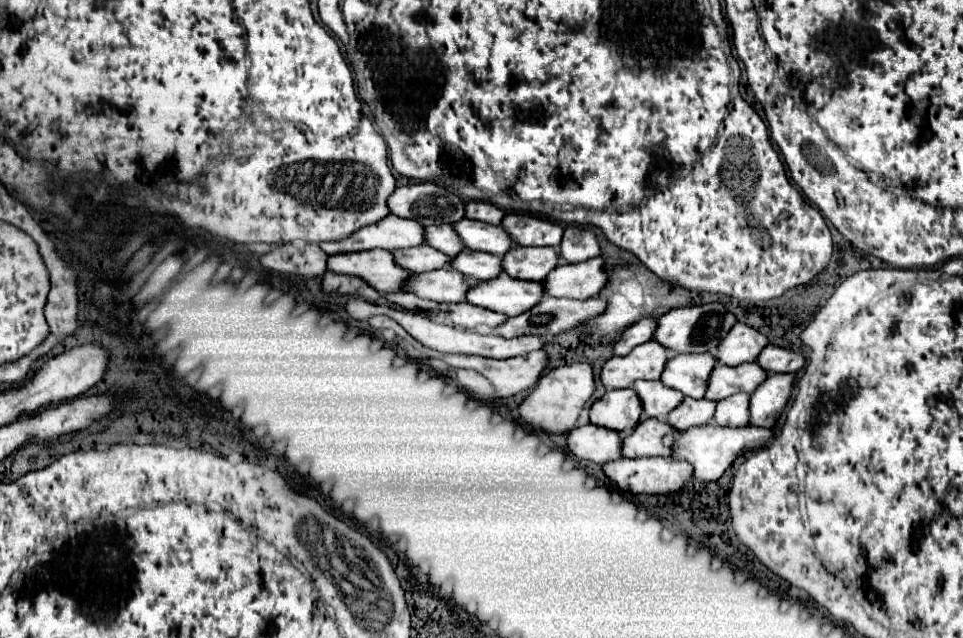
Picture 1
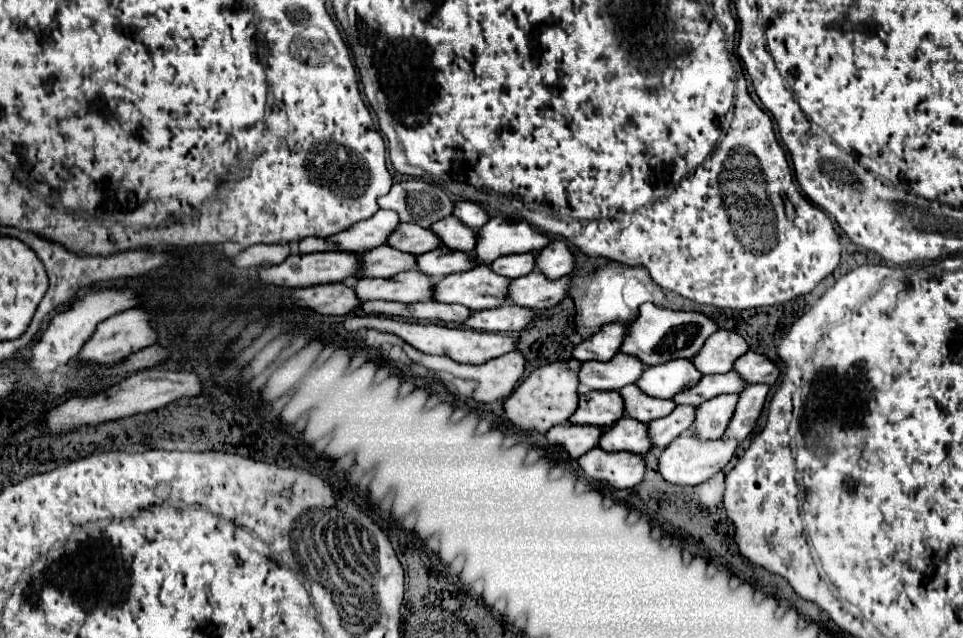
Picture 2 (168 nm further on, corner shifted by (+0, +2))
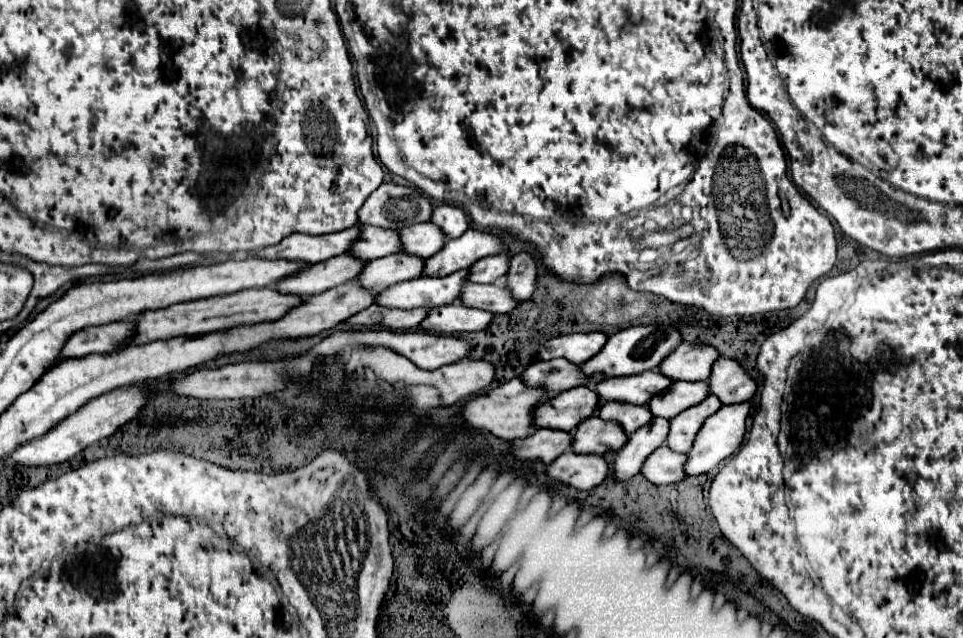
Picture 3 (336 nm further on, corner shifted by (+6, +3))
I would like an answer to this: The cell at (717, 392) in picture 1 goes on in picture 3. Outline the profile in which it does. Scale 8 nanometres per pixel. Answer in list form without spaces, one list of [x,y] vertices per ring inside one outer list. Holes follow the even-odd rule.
[[[676,381],[668,391],[654,395],[648,403],[652,415],[672,419],[680,411],[698,405],[704,397],[710,395],[710,387],[706,381]]]

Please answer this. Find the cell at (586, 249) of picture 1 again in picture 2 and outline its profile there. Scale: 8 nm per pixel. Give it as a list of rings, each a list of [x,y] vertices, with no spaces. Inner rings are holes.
[[[554,240],[536,254],[536,268],[548,278],[558,280],[572,272],[574,256],[564,240]]]

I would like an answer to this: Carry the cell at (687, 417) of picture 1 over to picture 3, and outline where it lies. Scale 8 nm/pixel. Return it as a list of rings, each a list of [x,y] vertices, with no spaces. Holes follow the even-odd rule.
[[[654,417],[652,425],[644,425],[638,431],[634,431],[634,435],[628,437],[628,443],[616,455],[614,465],[616,479],[628,479],[642,469],[648,455],[666,443],[670,431],[668,425],[670,425],[668,419]]]

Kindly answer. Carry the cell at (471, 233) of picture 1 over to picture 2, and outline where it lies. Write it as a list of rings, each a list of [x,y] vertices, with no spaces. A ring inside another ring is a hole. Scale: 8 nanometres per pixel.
[[[454,216],[438,220],[438,224],[432,224],[430,230],[450,250],[458,250],[458,252],[474,250],[474,230],[466,228],[464,224],[460,224]]]

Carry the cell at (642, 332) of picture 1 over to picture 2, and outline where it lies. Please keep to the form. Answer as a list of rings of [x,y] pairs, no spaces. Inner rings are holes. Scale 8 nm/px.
[[[606,324],[594,336],[590,336],[588,340],[574,346],[572,358],[580,360],[580,362],[582,360],[608,362],[620,350],[624,334],[626,334],[624,324]]]

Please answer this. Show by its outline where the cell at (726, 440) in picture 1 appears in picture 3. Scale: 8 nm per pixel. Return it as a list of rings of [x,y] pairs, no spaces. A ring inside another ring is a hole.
[[[662,445],[650,455],[650,459],[644,461],[642,473],[654,485],[678,483],[686,477],[686,471],[684,471],[686,461],[688,461],[688,455],[672,451],[668,445]]]

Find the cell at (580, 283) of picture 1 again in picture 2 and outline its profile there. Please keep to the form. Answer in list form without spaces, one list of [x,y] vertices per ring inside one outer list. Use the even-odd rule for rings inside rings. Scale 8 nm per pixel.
[[[534,270],[518,280],[510,280],[508,300],[522,308],[548,310],[566,296],[568,284],[570,276],[564,276],[560,280],[546,280],[538,270]]]

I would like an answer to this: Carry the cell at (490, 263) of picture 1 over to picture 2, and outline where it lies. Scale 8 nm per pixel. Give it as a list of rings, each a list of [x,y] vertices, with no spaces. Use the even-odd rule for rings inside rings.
[[[440,246],[436,250],[416,256],[416,270],[430,278],[444,278],[452,272],[466,272],[470,268],[476,268],[476,260],[470,258],[472,256],[466,252],[454,252]]]

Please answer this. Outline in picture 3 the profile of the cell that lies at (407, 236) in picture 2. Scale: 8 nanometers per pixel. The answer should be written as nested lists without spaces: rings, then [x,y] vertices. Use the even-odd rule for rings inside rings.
[[[364,225],[362,227],[362,235],[358,239],[358,243],[352,245],[352,255],[364,259],[364,261],[372,261],[372,259],[380,259],[392,253],[400,253],[402,249],[402,241],[398,231],[394,229],[384,229],[384,227],[374,227],[374,225]]]

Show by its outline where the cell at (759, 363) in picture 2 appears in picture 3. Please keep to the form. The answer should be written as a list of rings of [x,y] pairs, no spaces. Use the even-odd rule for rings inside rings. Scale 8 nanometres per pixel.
[[[720,357],[712,365],[712,377],[708,383],[712,393],[724,405],[748,401],[756,393],[756,379],[732,357]]]

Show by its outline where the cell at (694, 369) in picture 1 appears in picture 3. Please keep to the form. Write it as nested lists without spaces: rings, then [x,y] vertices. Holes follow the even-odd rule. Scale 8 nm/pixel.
[[[644,371],[638,375],[626,375],[626,377],[610,377],[596,385],[596,393],[600,399],[612,399],[612,401],[624,401],[632,405],[646,405],[656,393],[668,389],[674,379],[662,375],[656,371]]]

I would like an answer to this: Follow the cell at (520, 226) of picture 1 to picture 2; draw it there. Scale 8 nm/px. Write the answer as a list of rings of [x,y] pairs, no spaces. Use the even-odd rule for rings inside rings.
[[[502,216],[490,218],[476,234],[476,248],[474,256],[478,264],[490,264],[498,256],[506,254],[520,254],[520,252],[538,252],[540,248],[532,246],[546,246],[550,238],[528,222],[508,222]]]

